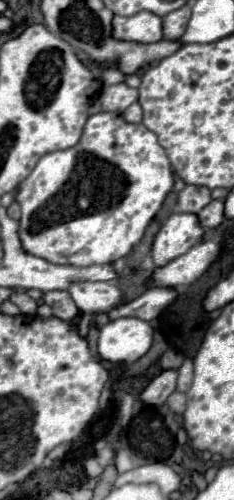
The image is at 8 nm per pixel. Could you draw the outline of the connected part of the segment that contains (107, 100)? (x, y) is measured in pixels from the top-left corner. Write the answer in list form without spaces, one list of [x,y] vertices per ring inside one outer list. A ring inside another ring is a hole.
[[[119,82],[113,86],[103,86],[99,102],[105,112],[121,114],[127,106],[137,102],[137,96],[139,96],[139,92],[135,88],[129,88],[125,82]]]

